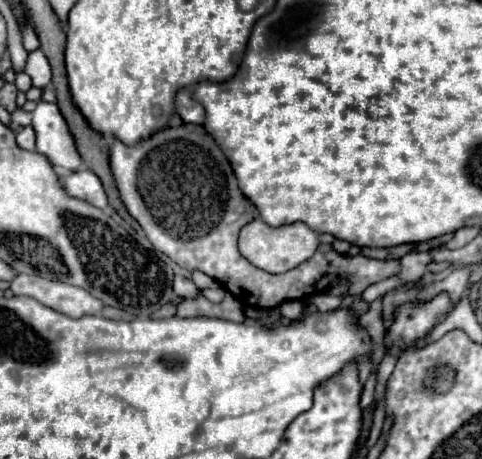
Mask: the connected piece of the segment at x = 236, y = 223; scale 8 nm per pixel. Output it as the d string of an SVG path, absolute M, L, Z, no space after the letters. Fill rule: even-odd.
M183 124L179 128L165 128L157 134L153 134L147 140L141 140L137 146L125 146L119 140L113 142L111 152L111 172L115 178L115 184L119 188L121 200L127 206L129 214L141 224L147 238L151 240L153 248L157 252L163 252L169 256L175 264L187 270L201 270L213 280L217 280L227 292L231 292L241 304L255 306L255 308L277 308L285 300L301 300L303 296L327 292L329 288L337 286L339 282L347 280L347 292L345 296L361 298L363 290L375 282L381 282L389 276L399 274L401 264L399 260L373 260L367 256L345 256L333 250L329 244L321 244L313 258L299 264L297 268L283 272L283 274L269 274L257 266L253 266L249 260L245 260L237 250L237 236L239 230L255 220L259 216L255 204L243 196L243 192L237 186L237 178L231 170L229 160L217 146L215 138L197 124Z

